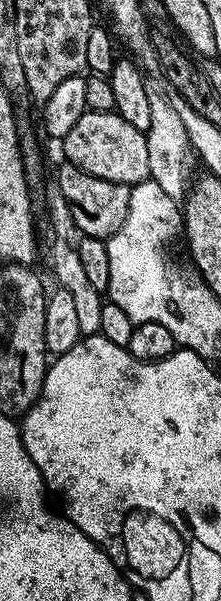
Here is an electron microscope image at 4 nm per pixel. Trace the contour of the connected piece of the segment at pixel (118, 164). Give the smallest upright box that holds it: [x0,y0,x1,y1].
[61,111,151,185]

